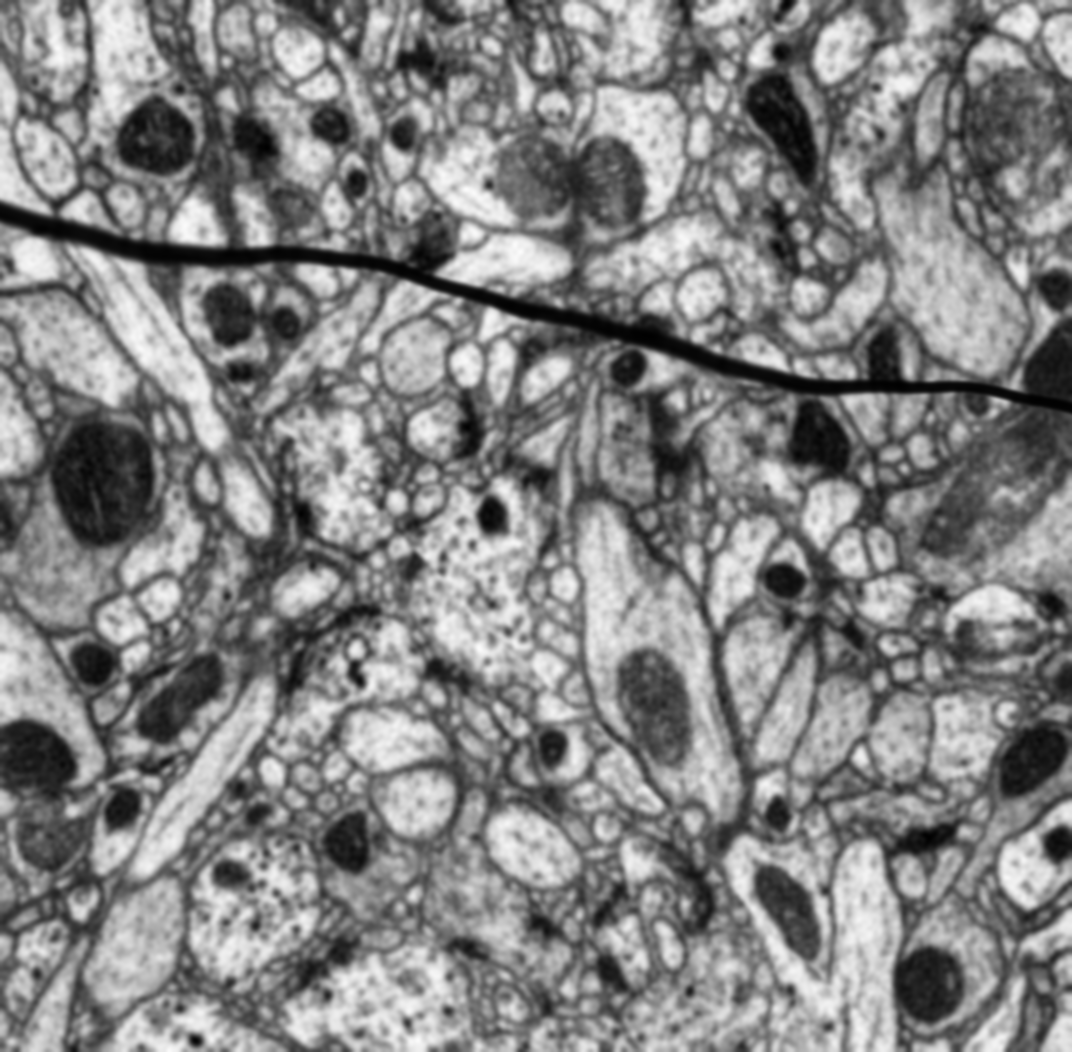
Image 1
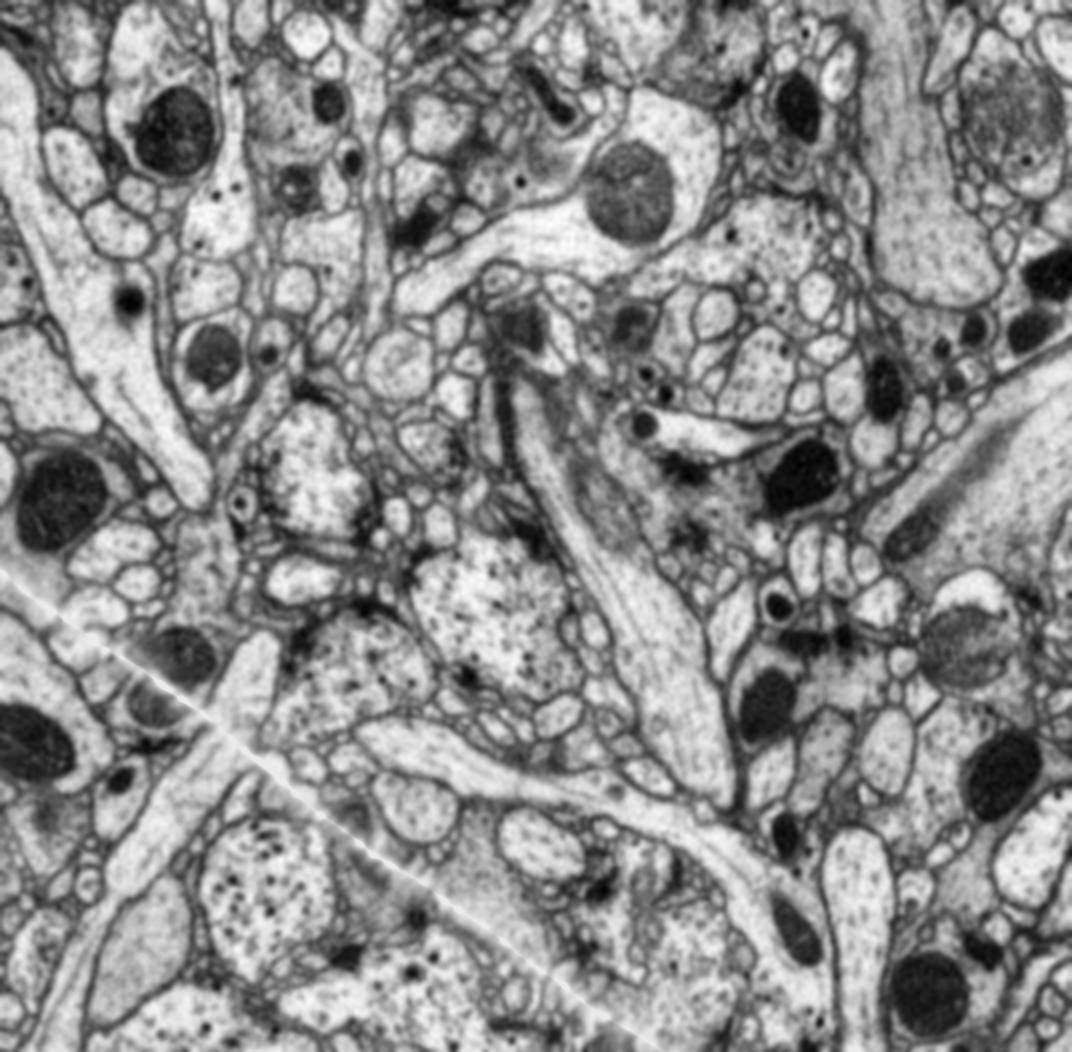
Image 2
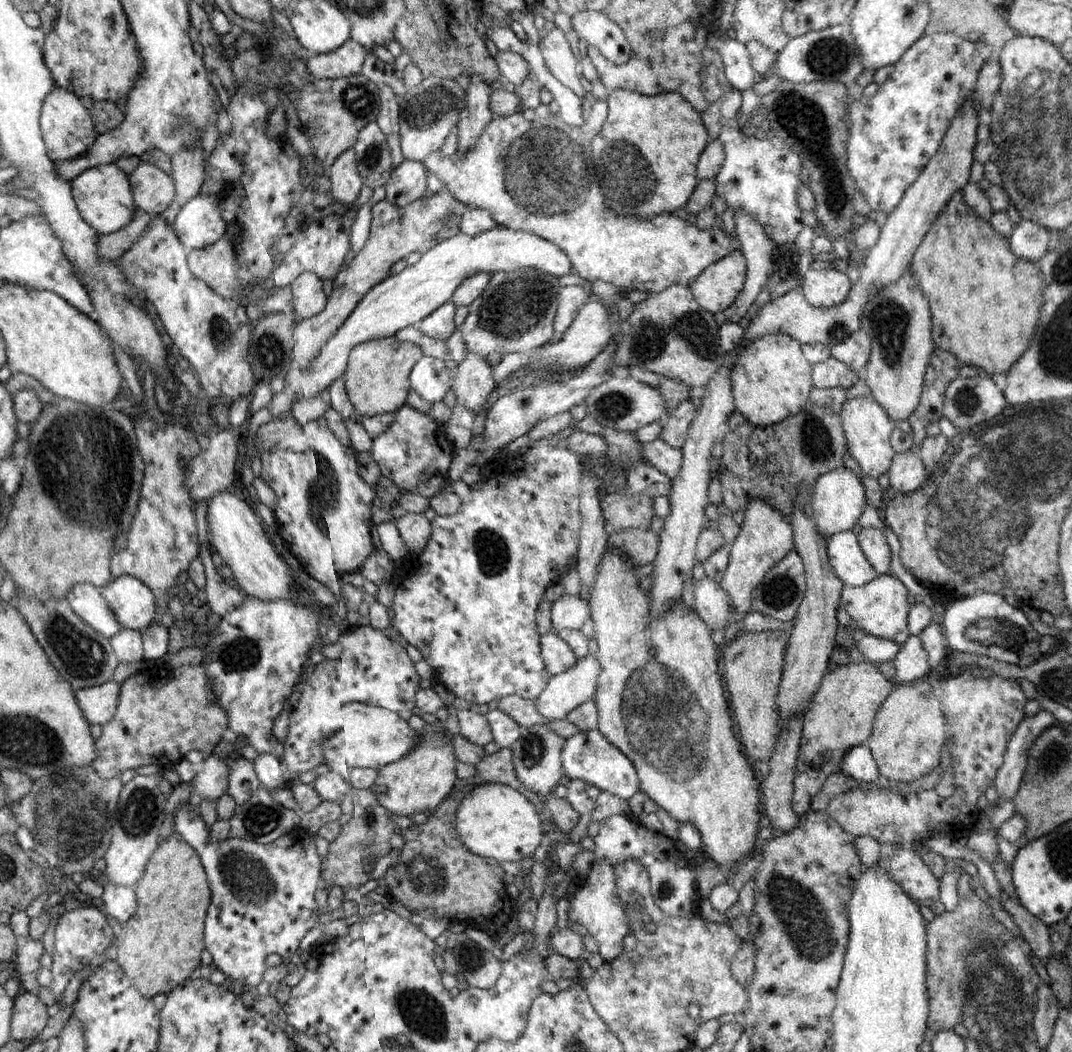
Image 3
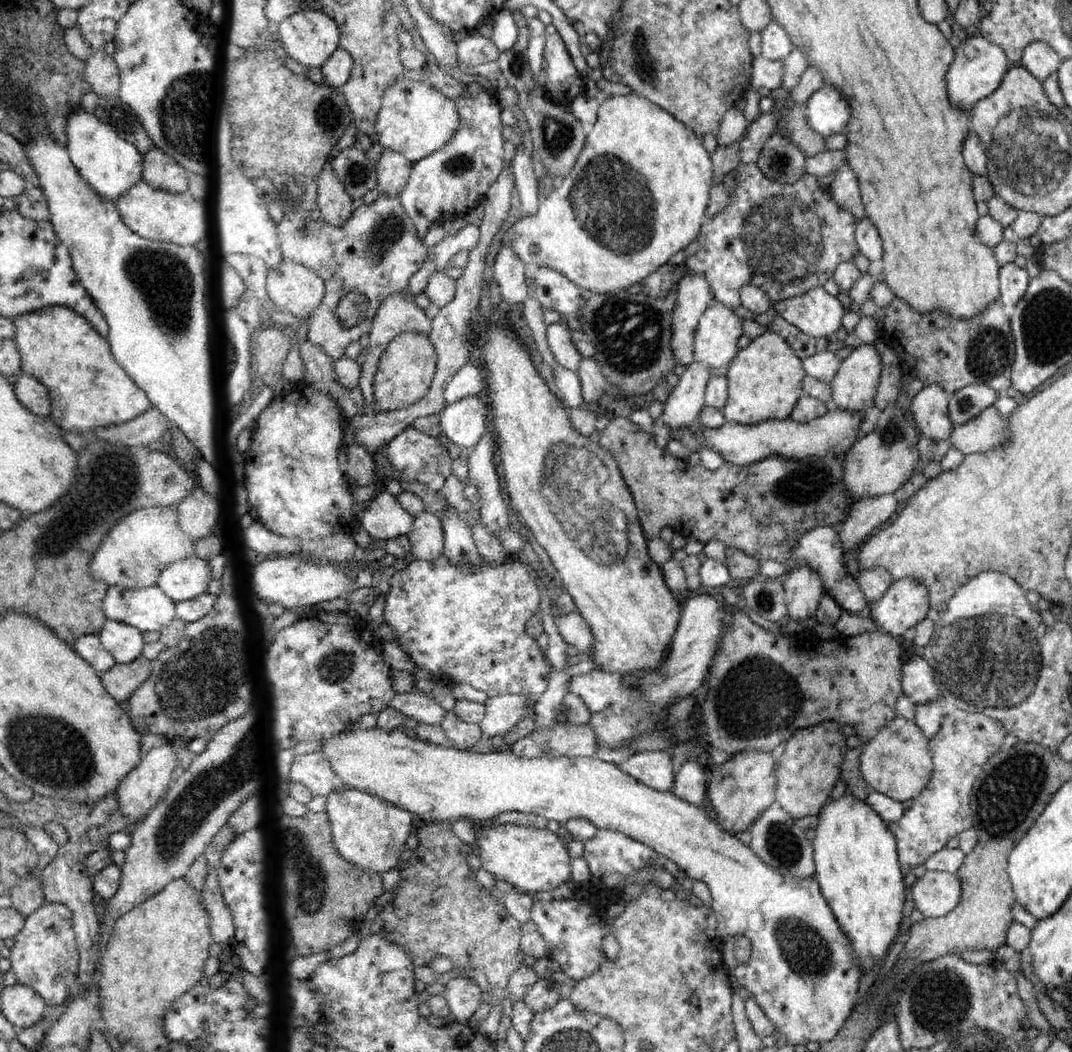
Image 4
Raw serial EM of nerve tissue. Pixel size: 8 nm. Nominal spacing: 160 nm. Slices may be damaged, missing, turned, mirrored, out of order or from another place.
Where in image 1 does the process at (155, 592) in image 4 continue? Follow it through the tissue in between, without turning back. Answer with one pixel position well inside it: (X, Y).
(120, 621)

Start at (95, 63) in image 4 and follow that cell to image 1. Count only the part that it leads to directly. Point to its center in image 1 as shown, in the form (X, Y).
(69, 120)

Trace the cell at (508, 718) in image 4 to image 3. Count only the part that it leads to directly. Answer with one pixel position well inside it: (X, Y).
(565, 692)

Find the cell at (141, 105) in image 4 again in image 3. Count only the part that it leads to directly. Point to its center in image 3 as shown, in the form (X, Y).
(173, 105)

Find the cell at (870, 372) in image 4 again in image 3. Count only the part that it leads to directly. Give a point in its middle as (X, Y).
(867, 425)

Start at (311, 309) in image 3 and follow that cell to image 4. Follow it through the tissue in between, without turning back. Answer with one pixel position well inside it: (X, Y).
(297, 292)

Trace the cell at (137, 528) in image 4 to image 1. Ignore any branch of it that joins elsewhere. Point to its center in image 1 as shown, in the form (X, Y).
(179, 541)

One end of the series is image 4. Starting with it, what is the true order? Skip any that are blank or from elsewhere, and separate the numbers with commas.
4, 2, 1, 3

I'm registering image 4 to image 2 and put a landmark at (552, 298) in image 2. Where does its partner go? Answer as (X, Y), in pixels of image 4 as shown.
(558, 308)

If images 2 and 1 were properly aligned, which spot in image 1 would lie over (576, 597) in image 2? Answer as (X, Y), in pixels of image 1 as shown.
(551, 548)

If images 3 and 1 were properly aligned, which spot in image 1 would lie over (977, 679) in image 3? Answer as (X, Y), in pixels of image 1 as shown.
(977, 676)

